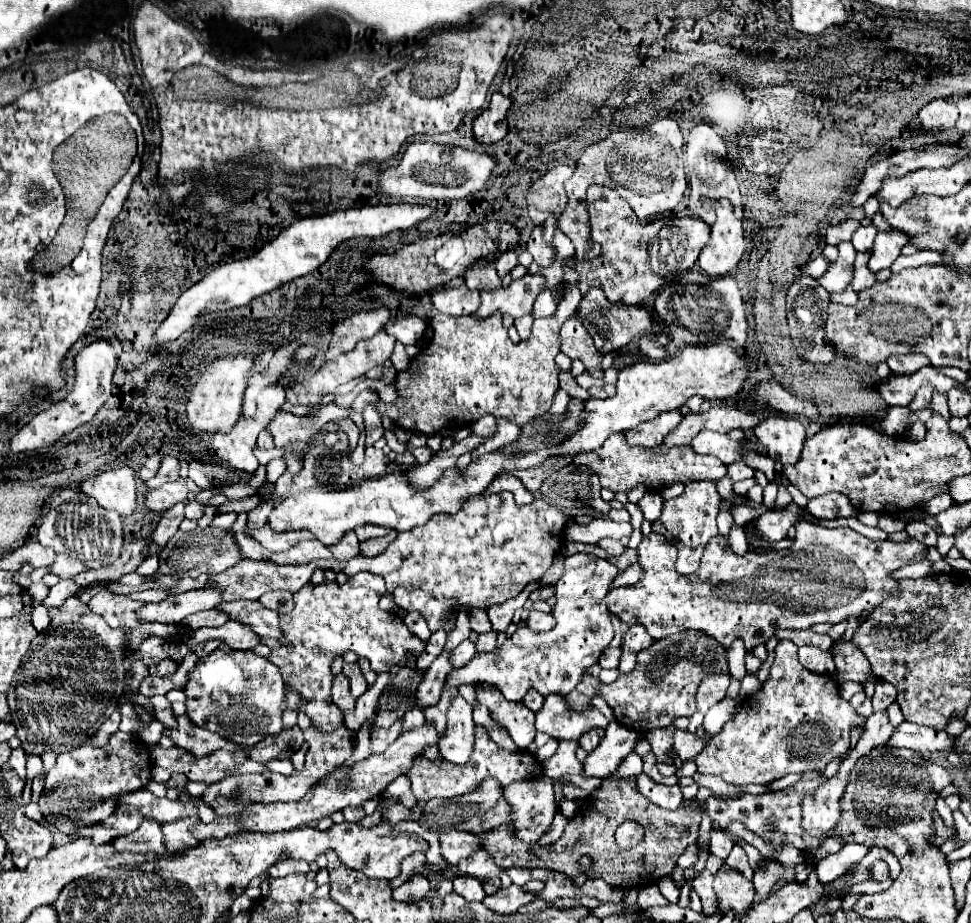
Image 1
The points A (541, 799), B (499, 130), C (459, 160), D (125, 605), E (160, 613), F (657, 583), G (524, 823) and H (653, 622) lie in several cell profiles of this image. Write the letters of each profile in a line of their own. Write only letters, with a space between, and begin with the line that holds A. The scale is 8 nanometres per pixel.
A G
B
C
D
E
F H

